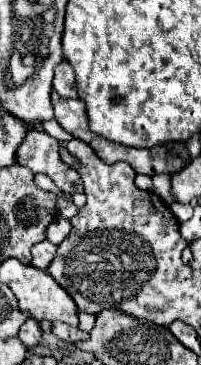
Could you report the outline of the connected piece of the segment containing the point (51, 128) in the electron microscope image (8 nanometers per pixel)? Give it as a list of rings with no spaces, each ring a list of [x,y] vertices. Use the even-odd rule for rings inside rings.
[[[55,118],[44,122],[41,127],[46,133],[56,138],[59,142],[68,142],[73,138],[72,135],[69,135],[67,132],[63,135],[64,130],[60,127]]]

